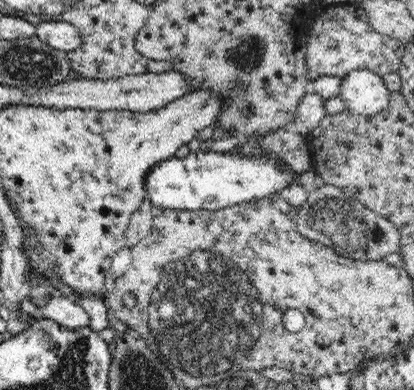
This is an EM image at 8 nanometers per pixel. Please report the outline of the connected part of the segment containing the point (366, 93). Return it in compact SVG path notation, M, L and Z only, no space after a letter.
M368 69L350 71L342 78L342 91L340 96L345 102L346 109L365 116L382 113L392 93L384 78Z

